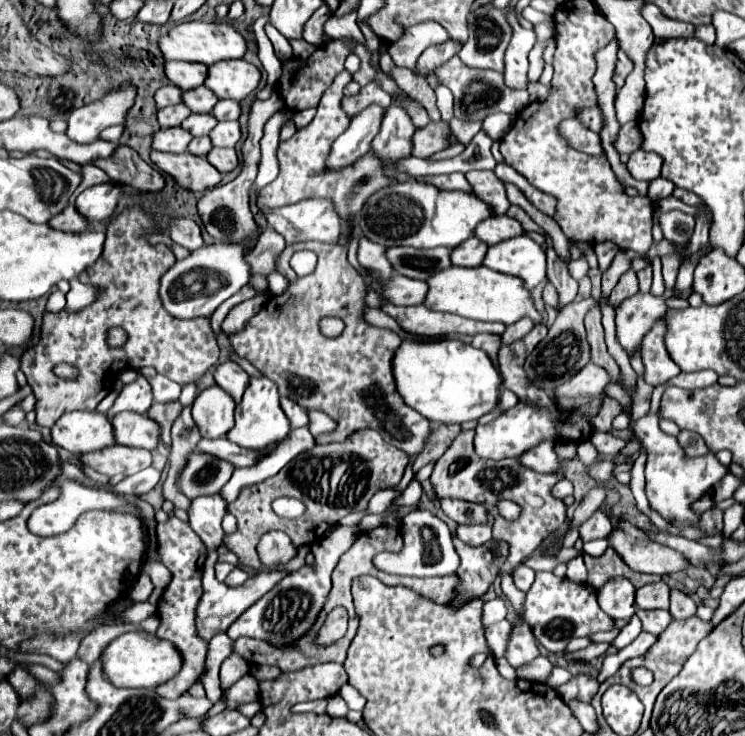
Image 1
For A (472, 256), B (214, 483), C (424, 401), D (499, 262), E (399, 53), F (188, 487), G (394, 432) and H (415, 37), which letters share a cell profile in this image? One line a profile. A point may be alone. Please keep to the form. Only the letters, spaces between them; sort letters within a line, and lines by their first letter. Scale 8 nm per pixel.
A
B F
C
D
E H
G

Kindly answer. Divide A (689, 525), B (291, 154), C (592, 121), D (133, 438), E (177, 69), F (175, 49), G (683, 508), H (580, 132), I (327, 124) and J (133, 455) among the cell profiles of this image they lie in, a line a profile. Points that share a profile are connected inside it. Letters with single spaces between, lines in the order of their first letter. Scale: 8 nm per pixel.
A G
B I
C
D
E
F
H
J

